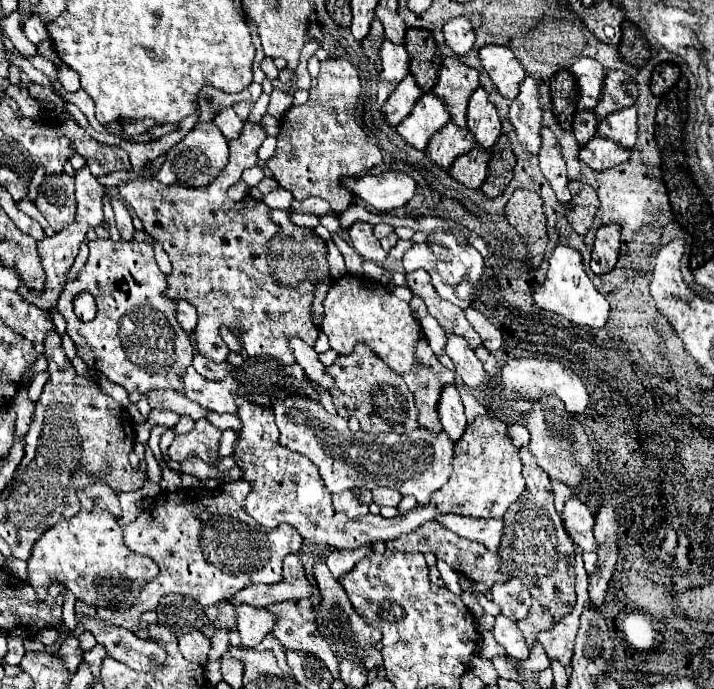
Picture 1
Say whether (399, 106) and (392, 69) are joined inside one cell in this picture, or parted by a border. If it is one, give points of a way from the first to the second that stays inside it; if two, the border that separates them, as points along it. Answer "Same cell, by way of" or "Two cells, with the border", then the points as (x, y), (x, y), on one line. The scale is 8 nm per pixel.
Two cells, with the border (381, 106), (385, 104), (385, 101), (391, 96), (397, 85), (410, 74)

